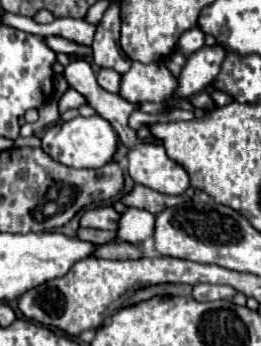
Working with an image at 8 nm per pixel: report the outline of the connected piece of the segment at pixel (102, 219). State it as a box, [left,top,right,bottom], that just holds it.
[80,206,120,230]

